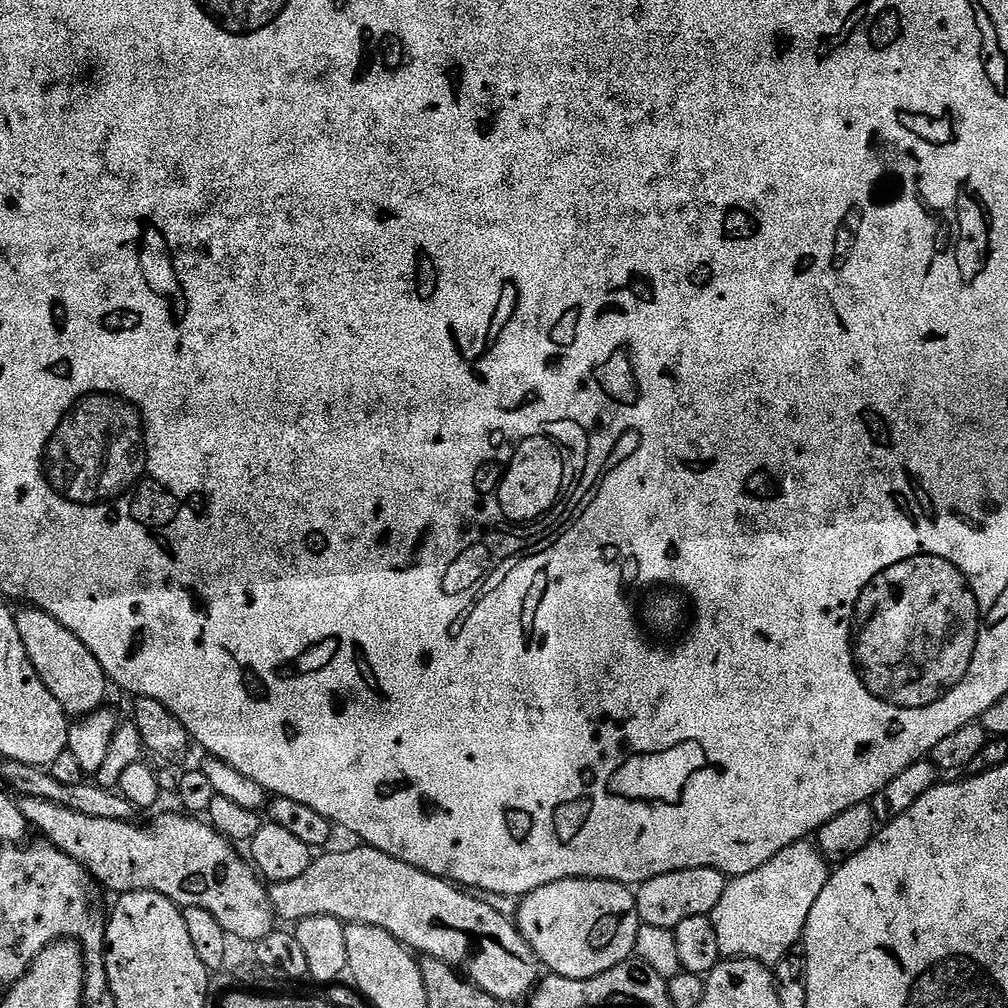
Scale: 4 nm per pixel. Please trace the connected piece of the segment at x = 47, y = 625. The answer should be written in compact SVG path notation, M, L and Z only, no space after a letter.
M24 606L21 609L21 612L15 613L18 638L22 638L22 646L26 646L26 654L38 678L42 678L46 690L54 694L58 706L62 706L69 718L83 718L105 707L107 700L104 699L108 696L110 681L102 666L98 666L98 658L94 658L94 654L86 650L82 638L66 630L66 626L58 622L58 618L50 618L50 614L46 614L41 608Z

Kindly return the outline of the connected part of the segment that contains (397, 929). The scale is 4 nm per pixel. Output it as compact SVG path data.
M356 847L360 848L348 848L345 852L325 851L313 859L306 874L290 878L290 882L272 884L268 888L268 897L273 913L289 922L333 916L344 921L345 925L365 924L381 928L413 953L433 956L451 964L453 969L459 970L476 987L496 1000L523 1001L536 987L542 976L541 962L509 917L498 914L498 910L486 906L486 902L463 887L441 880L439 876L426 874L377 848Z

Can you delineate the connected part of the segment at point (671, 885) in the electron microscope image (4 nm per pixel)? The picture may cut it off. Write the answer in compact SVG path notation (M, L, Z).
M695 868L694 870L678 870L670 874L658 874L635 889L636 909L641 924L658 926L675 930L686 918L695 916L711 917L714 906L722 898L729 877L718 870Z

